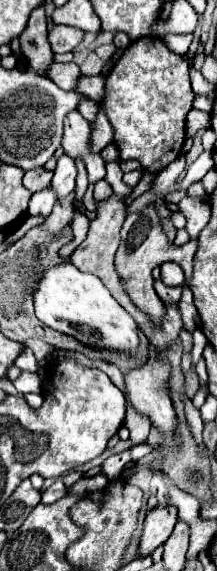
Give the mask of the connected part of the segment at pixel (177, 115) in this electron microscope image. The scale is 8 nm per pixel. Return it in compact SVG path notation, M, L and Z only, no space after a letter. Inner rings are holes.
M144 36L140 40L134 40L124 50L118 64L108 72L106 94L100 106L106 112L108 120L112 122L114 144L118 146L122 160L136 158L146 172L158 174L162 168L166 168L170 162L178 158L178 154L182 152L184 138L186 138L186 114L192 110L192 100L194 100L190 78L188 78L188 68L190 68L190 62L184 56L172 52L162 42L162 38Z

